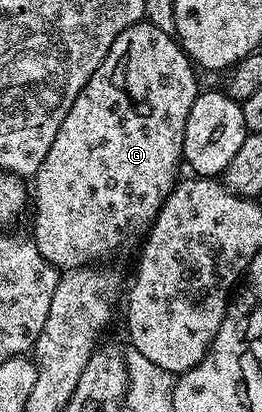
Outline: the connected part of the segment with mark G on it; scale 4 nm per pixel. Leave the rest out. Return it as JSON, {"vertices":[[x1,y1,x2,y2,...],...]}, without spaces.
{"vertices":[[147,19,140,21,137,25,126,27,118,39,106,51,106,59,98,63,98,71,90,75,86,87,74,99,66,119,62,119,62,127,58,127,58,135,54,135,54,143,50,143,50,151,46,151,46,159,42,159,42,167,38,167,34,178,34,205,36,201,36,218,32,221,30,236,35,241,38,251,55,265,57,270,67,271,91,266,99,257,104,257,107,253,112,253,131,233,147,230,151,226,152,220,158,215,158,211,164,206,164,201,172,193,175,187,180,165,182,169,182,158,184,156,184,136,186,135,186,119,190,115,190,107,194,107,194,99,198,92,196,86,197,70,192,64,192,60,184,53,184,48,176,40,173,34,166,31,158,31,158,27,151,25]]}

